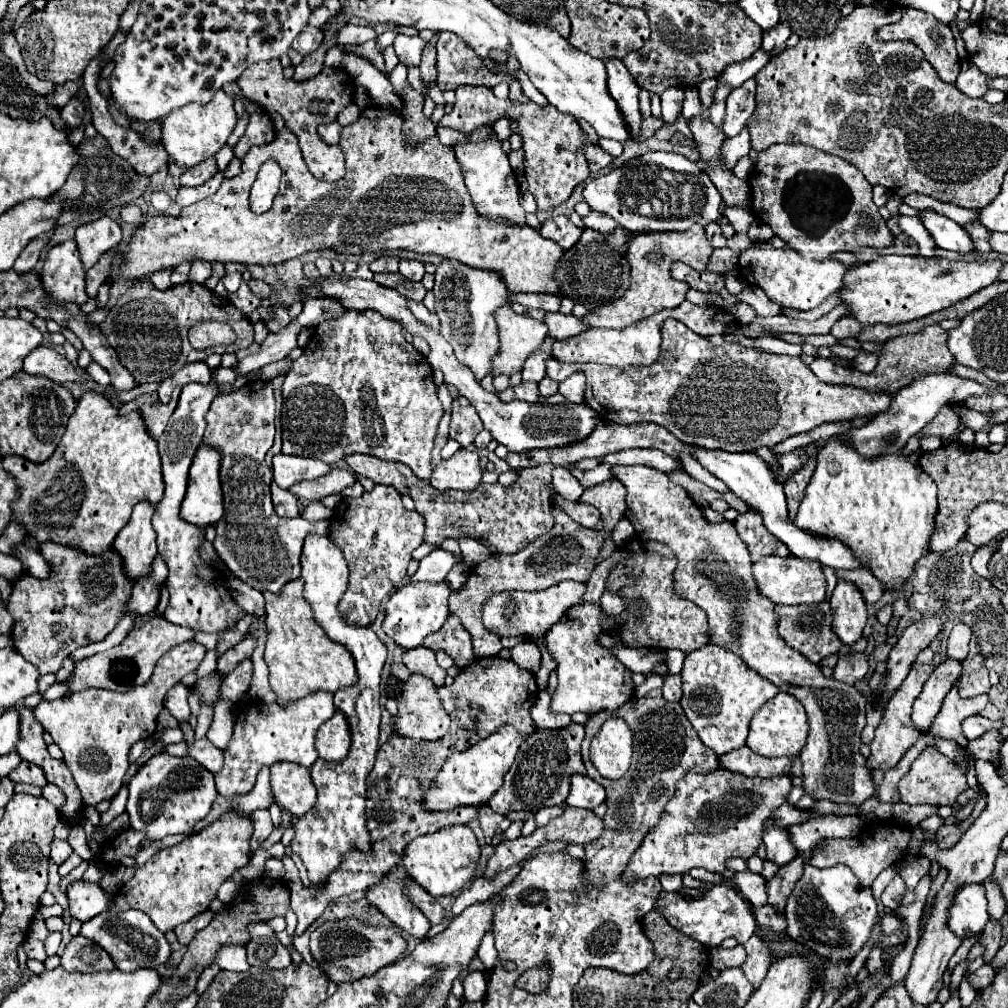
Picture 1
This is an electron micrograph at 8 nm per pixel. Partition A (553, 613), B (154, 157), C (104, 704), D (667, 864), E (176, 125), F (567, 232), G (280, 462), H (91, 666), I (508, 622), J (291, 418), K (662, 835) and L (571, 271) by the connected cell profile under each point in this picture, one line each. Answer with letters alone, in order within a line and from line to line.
A I
B
C
D K
E
F
G
H
J
L

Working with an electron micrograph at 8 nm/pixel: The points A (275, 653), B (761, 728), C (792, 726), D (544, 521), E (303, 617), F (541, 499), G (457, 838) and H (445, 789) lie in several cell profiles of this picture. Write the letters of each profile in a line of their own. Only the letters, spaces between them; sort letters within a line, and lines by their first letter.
A E
B C
D F
G
H

